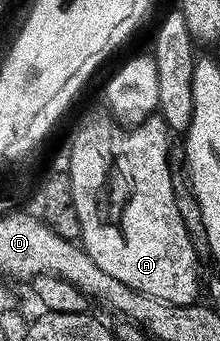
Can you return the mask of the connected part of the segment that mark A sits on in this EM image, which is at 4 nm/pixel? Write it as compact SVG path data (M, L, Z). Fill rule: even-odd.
M158 113L129 130L134 139L130 139L130 151L126 151L126 171L134 179L134 203L126 211L126 251L106 259L104 273L112 273L116 281L124 281L124 285L148 293L148 297L172 301L172 305L197 303L200 258L176 203L176 182L170 176L172 132Z

